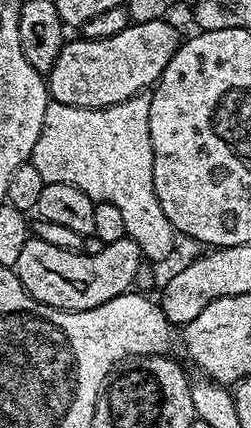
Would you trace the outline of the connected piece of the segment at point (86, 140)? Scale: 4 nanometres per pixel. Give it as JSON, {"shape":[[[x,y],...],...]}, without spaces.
{"shape":[[[148,93],[136,94],[133,98],[123,100],[107,108],[79,108],[50,101],[47,112],[43,116],[43,128],[39,132],[39,140],[35,140],[31,163],[39,170],[46,182],[62,182],[75,184],[94,203],[106,202],[115,204],[125,221],[127,237],[139,244],[142,255],[153,262],[165,262],[173,254],[179,235],[177,229],[163,216],[163,208],[159,208],[159,196],[155,196],[153,187],[153,145],[151,144],[151,97]]]}

